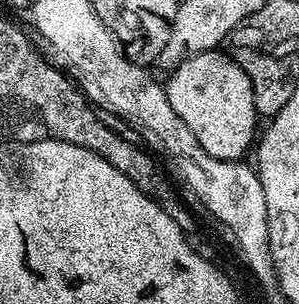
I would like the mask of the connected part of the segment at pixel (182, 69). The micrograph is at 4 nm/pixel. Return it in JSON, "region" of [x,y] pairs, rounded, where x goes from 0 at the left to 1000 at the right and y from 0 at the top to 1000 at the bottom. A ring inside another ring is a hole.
{"region":[[[739,164],[652,171],[622,184],[562,250],[565,266],[555,260],[545,286],[572,362],[612,388],[639,441],[666,454],[666,480],[679,480],[706,520],[806,526],[816,500],[849,484],[866,385],[846,332],[839,257],[826,257],[776,184]]]}

